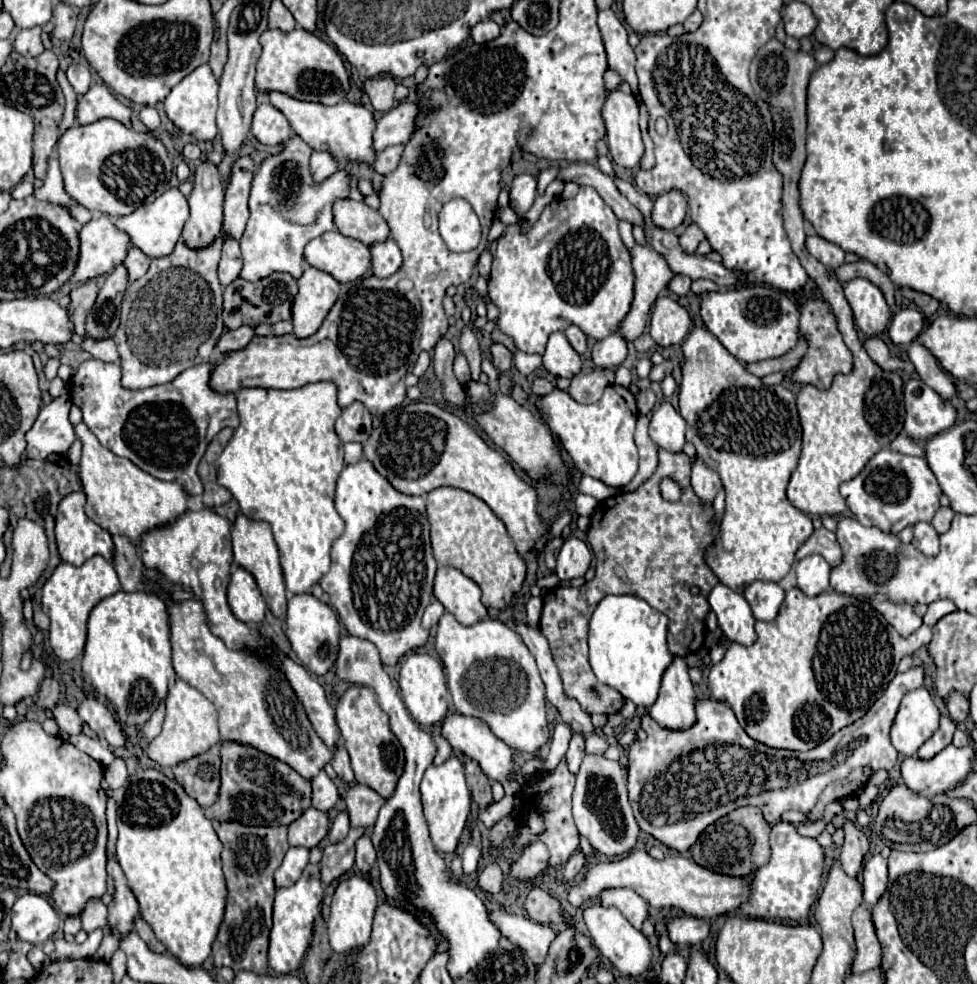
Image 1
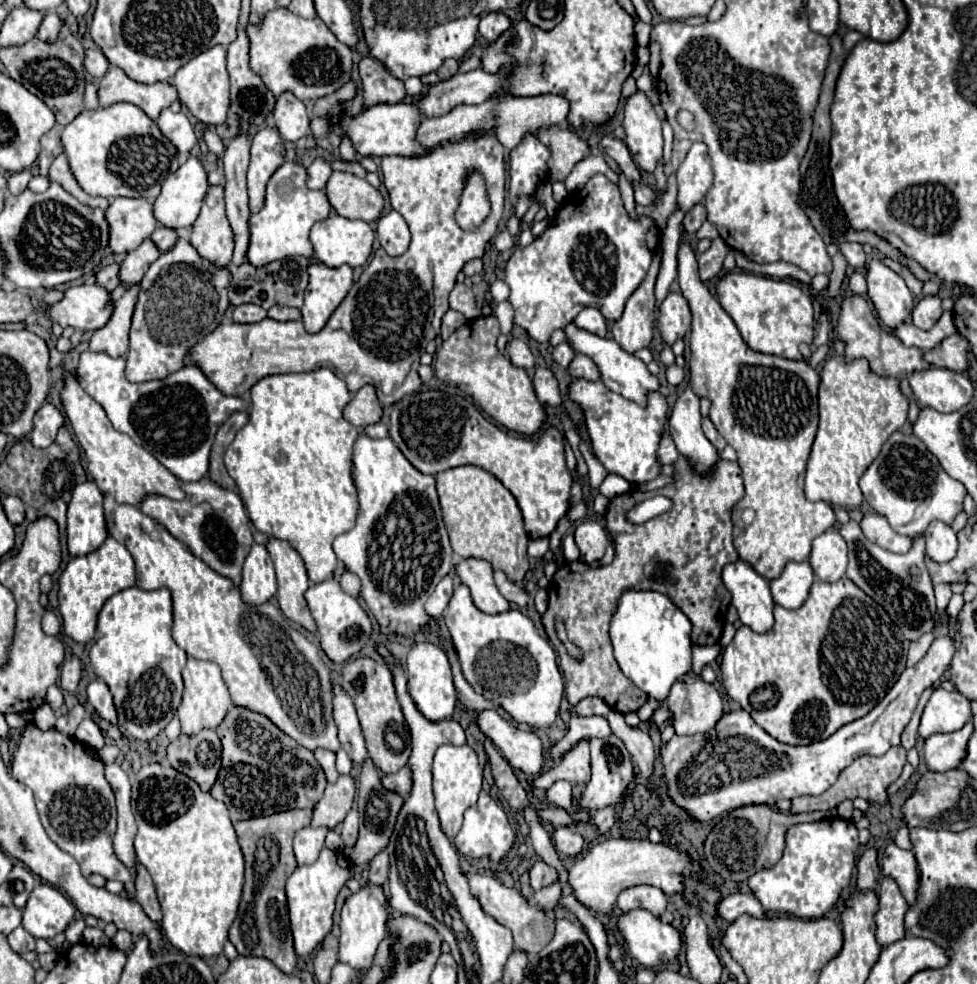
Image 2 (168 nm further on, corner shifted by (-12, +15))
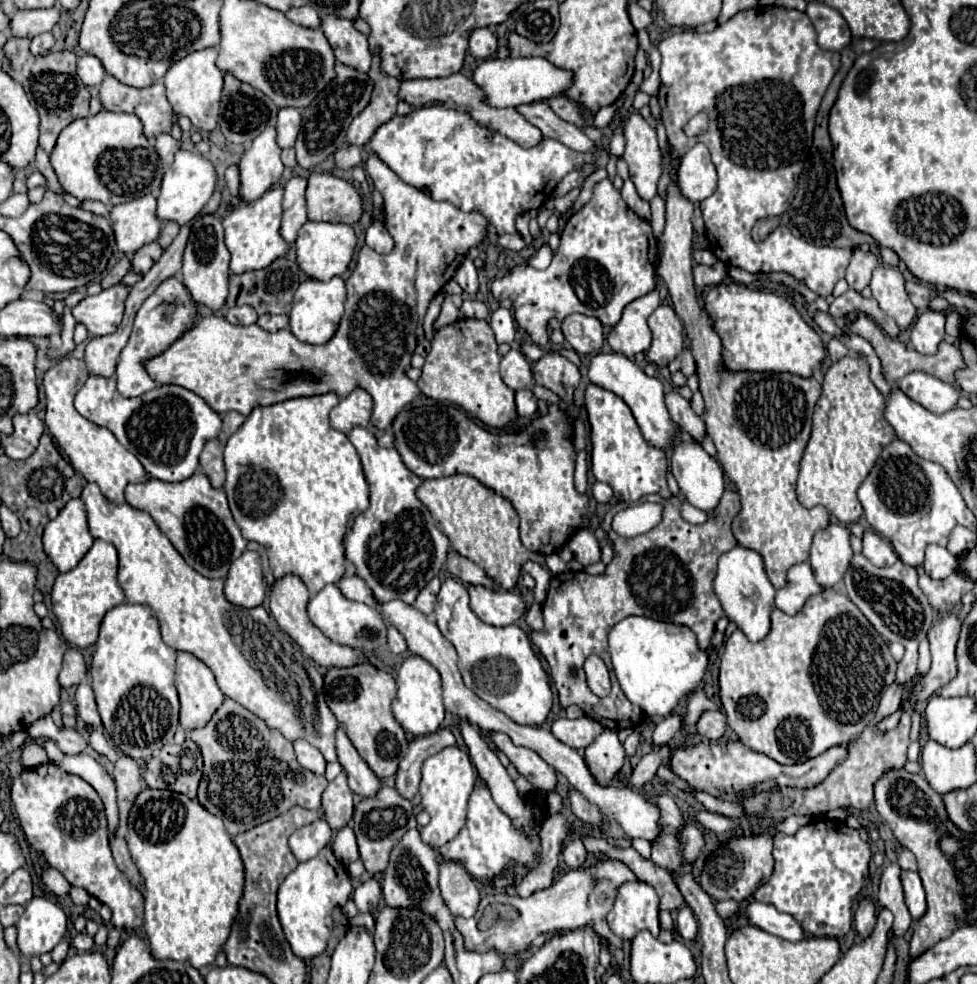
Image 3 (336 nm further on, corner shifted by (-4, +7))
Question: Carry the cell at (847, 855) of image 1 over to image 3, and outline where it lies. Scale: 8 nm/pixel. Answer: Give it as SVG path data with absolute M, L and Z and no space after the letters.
M864 898L854 914L854 926L856 926L856 932L860 938L868 938L870 932L874 930L874 924L876 924L876 908L872 904L872 900Z

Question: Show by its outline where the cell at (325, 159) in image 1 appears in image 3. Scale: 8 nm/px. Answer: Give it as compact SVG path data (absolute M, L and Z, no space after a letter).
M292 178L288 180L284 188L284 216L282 216L282 226L280 226L280 236L288 242L294 244L298 230L302 224L308 220L306 218L306 178Z

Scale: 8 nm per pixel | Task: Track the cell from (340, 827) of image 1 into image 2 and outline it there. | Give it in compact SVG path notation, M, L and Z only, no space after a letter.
M352 808L342 822L342 838L346 846L352 846L358 838L358 810Z

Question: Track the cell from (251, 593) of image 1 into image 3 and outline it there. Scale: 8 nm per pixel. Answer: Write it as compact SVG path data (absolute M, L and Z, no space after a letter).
M246 550L232 562L224 582L224 596L228 602L242 608L256 608L264 602L266 582L262 576L260 556L256 552Z

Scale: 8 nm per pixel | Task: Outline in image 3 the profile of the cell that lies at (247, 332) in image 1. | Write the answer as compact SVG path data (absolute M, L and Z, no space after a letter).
M234 306L226 310L226 320L230 324L240 324L240 326L248 326L254 324L258 320L258 314L252 306Z

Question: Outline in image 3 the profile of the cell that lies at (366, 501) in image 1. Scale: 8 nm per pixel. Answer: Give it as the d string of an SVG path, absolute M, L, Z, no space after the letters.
M362 426L348 434L358 450L364 474L370 486L370 508L362 512L346 536L346 558L356 564L356 574L366 580L376 600L400 598L412 604L420 592L440 572L450 548L448 538L438 530L426 506L416 498L414 490L422 480L410 472L394 448L382 448L376 436Z

